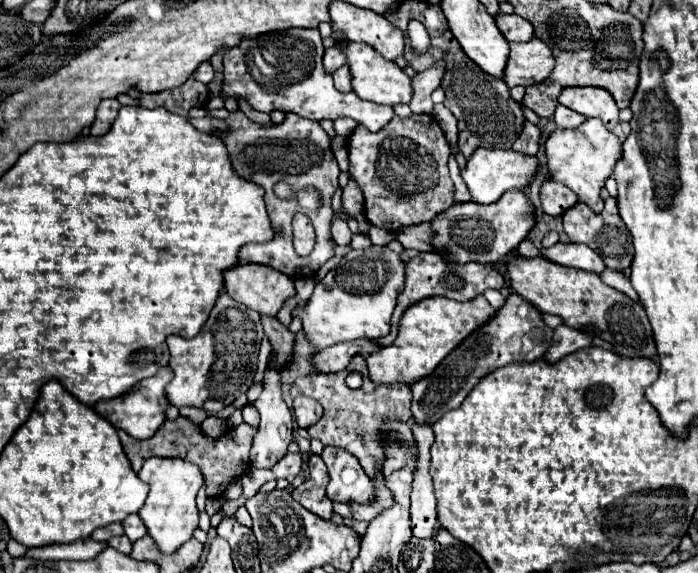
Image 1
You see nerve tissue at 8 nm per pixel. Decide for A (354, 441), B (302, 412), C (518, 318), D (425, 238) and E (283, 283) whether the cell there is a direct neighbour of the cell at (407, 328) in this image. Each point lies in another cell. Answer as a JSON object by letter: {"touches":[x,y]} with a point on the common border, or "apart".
{"A":{"touches":[381,383]},"B":"apart","C":{"touches":[453,349]},"D":"apart","E":"apart"}

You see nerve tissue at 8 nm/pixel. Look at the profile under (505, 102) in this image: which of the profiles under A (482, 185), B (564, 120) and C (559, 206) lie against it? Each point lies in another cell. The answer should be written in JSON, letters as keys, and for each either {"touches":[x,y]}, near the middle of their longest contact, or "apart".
{"A":{"touches":[489,148]},"B":"apart","C":"apart"}

